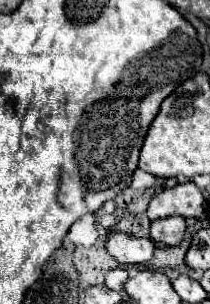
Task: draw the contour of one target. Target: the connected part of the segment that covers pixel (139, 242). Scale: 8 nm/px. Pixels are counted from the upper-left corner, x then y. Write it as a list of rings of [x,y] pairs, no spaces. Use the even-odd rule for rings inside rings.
[[[112,232],[104,244],[106,252],[114,256],[122,266],[148,262],[156,250],[150,238],[138,238],[124,232]]]

